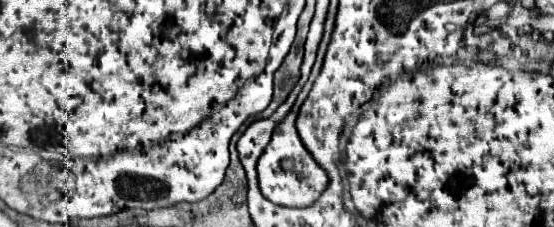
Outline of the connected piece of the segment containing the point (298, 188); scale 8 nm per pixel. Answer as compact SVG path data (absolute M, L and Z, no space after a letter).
M297 104L289 112L289 116L273 130L273 138L265 148L263 156L259 158L257 172L259 172L259 188L265 198L269 198L279 206L303 208L311 206L323 194L323 190L329 184L329 176L323 168L319 168L319 164L315 164L315 158L311 156L311 152L307 152L299 134L295 132L293 126L295 114L297 114Z

